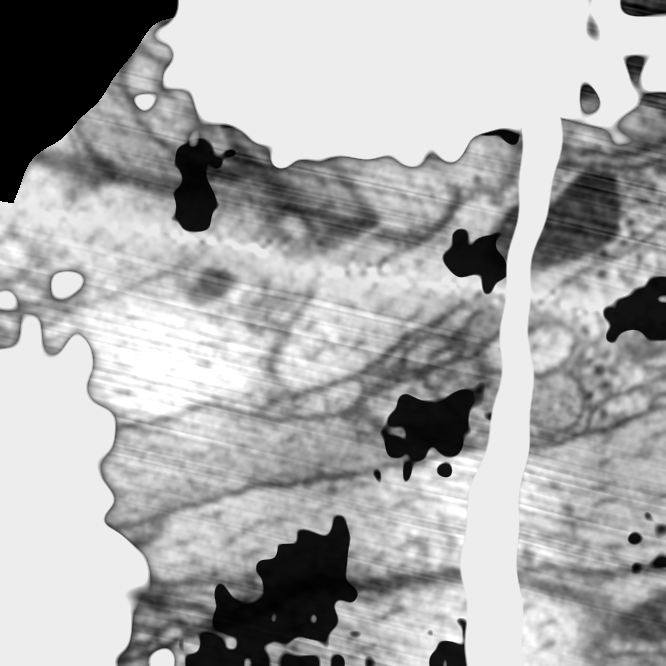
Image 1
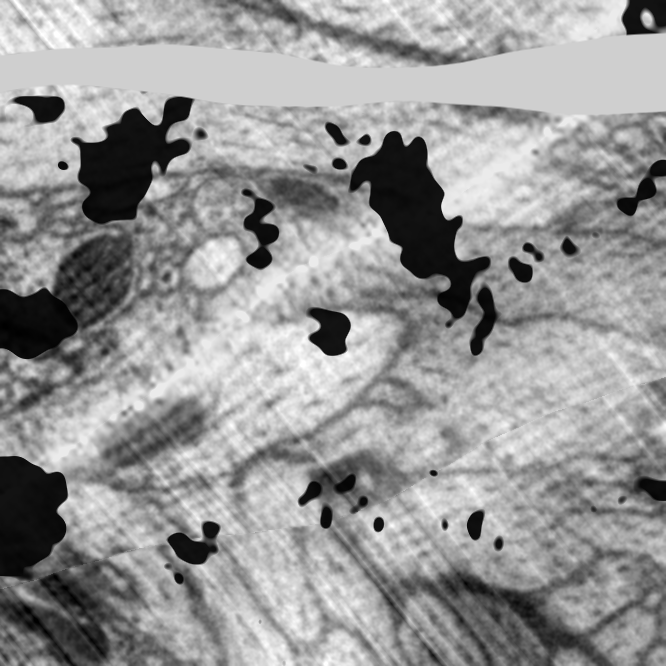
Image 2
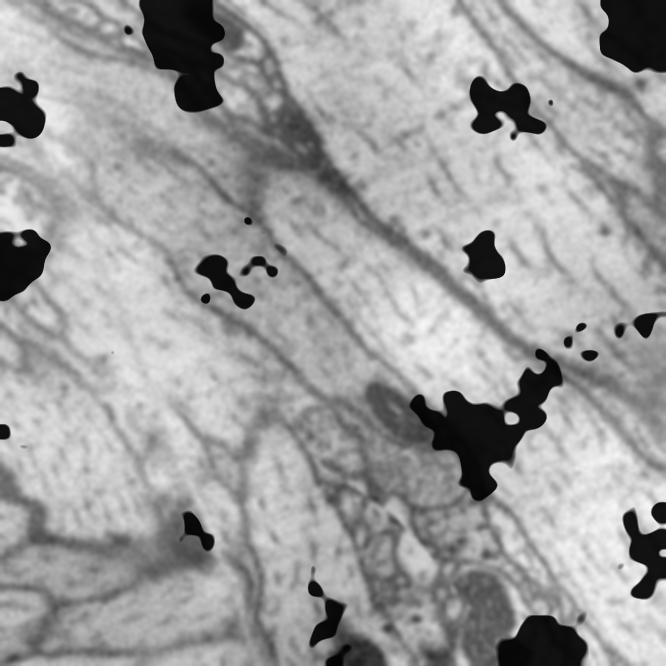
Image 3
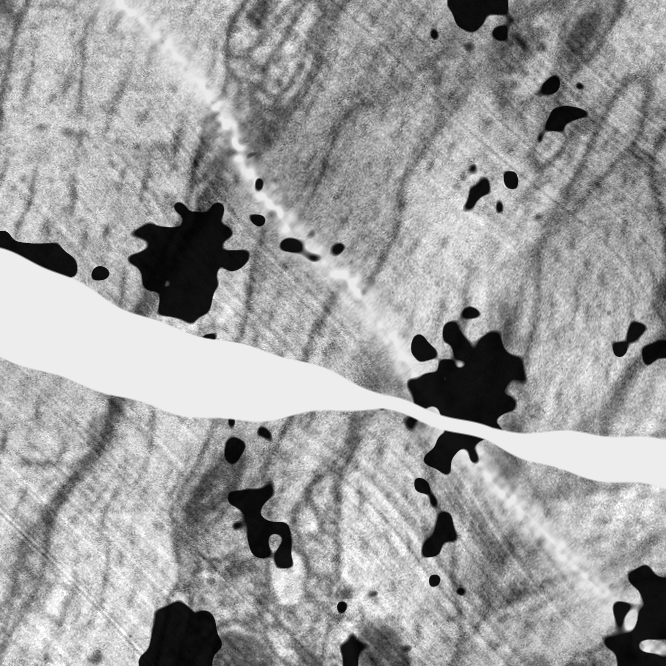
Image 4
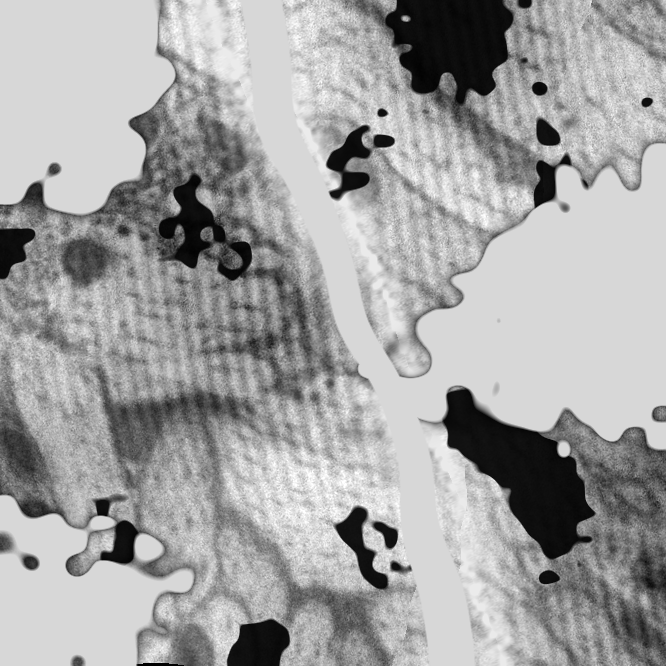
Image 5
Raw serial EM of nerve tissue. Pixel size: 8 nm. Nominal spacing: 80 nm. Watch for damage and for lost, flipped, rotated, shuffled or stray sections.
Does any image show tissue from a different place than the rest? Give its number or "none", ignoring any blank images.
none

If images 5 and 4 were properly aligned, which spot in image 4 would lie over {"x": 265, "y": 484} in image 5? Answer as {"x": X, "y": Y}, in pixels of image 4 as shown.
{"x": 575, "y": 406}

